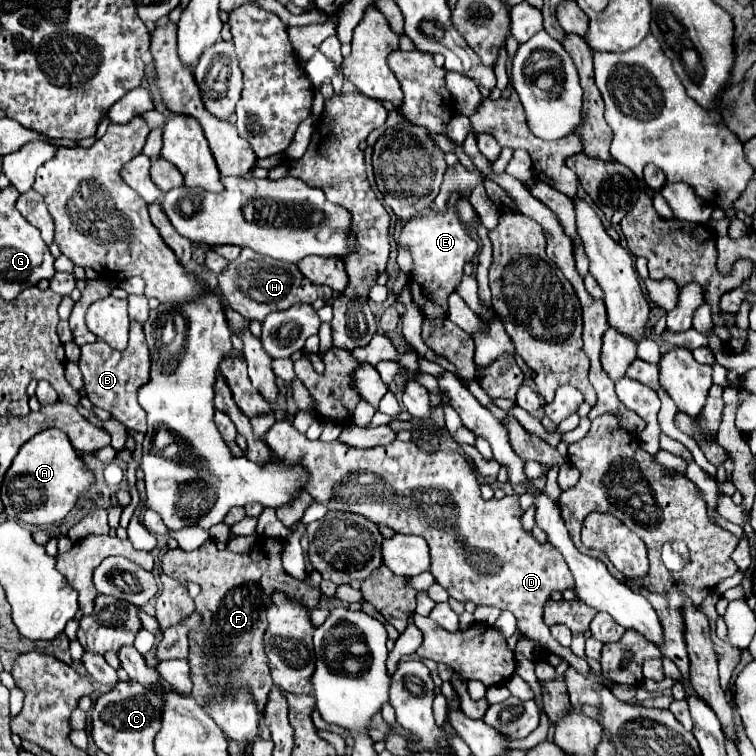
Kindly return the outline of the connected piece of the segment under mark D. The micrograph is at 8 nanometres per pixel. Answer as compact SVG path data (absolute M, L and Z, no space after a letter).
M276 422L264 434L264 440L280 460L294 466L298 464L304 470L308 470L308 482L304 488L316 502L324 504L328 510L362 514L364 518L376 524L384 524L394 532L422 536L430 548L430 562L432 562L430 572L436 578L436 582L448 590L452 598L456 598L458 602L472 600L478 606L484 604L484 606L510 610L518 620L518 630L524 636L538 640L548 652L568 660L568 664L576 668L582 676L588 676L590 680L602 684L602 678L592 674L584 658L572 654L570 648L562 648L550 636L548 626L544 626L542 620L542 606L550 598L550 594L556 590L562 592L566 588L572 588L572 574L568 572L568 566L548 542L538 544L532 534L526 534L522 530L520 516L524 512L518 504L518 494L504 496L502 500L484 500L480 496L480 484L476 472L466 456L452 450L436 450L434 454L426 454L418 450L414 442L402 442L402 440L394 440L386 446L374 446L374 448L354 448L338 440L330 444L320 440L310 442L304 434L296 432L290 422Z

